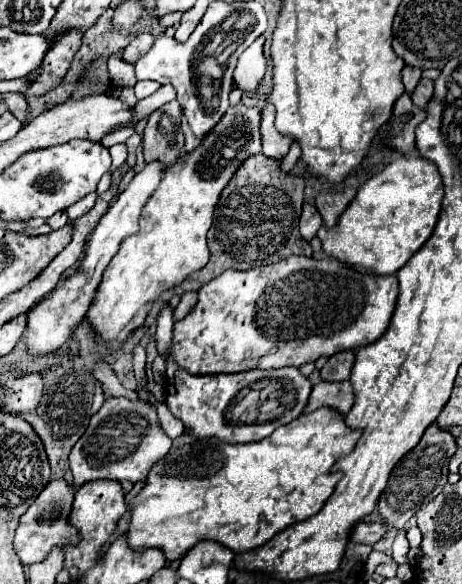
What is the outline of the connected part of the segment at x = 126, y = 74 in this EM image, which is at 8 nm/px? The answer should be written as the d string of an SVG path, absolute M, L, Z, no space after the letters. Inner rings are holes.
M120 54L112 56L108 60L108 76L116 86L134 86L136 84L136 76L134 76L134 66L124 62L120 58Z

